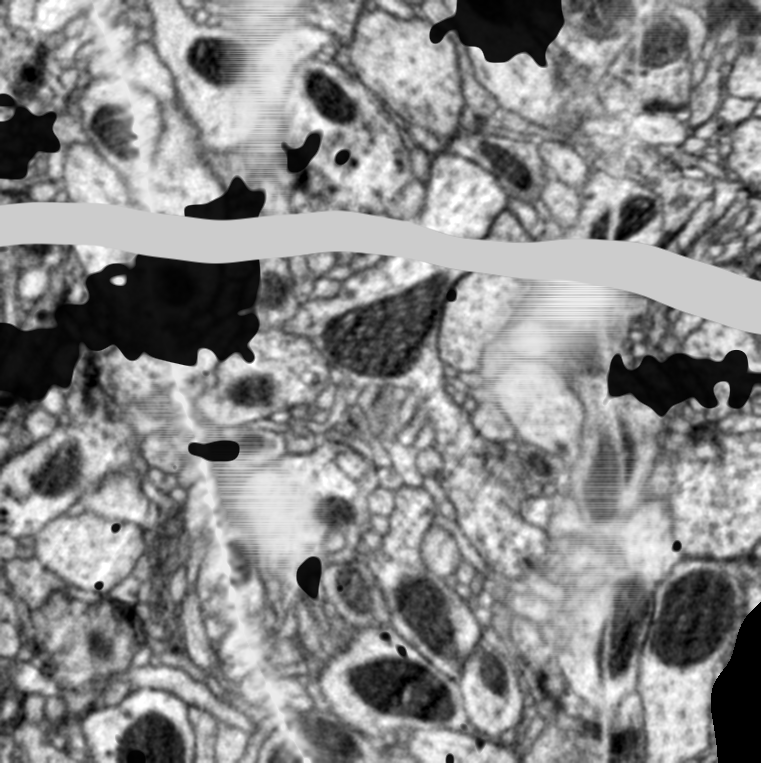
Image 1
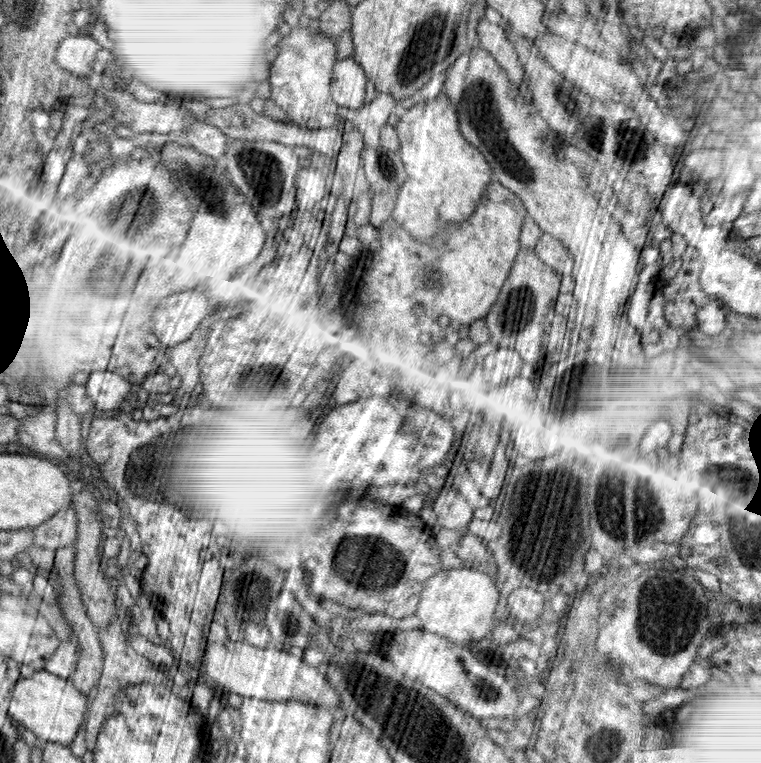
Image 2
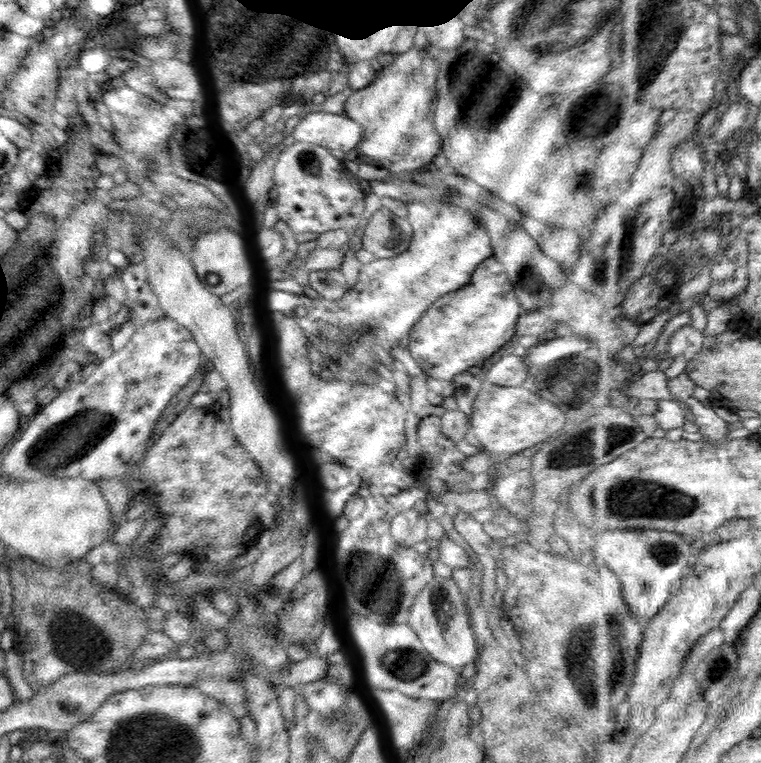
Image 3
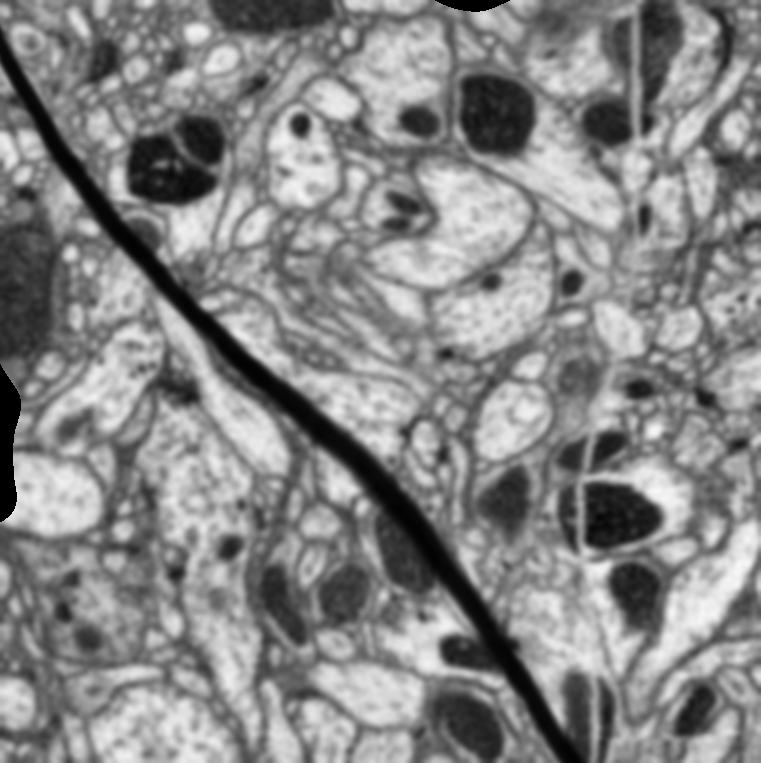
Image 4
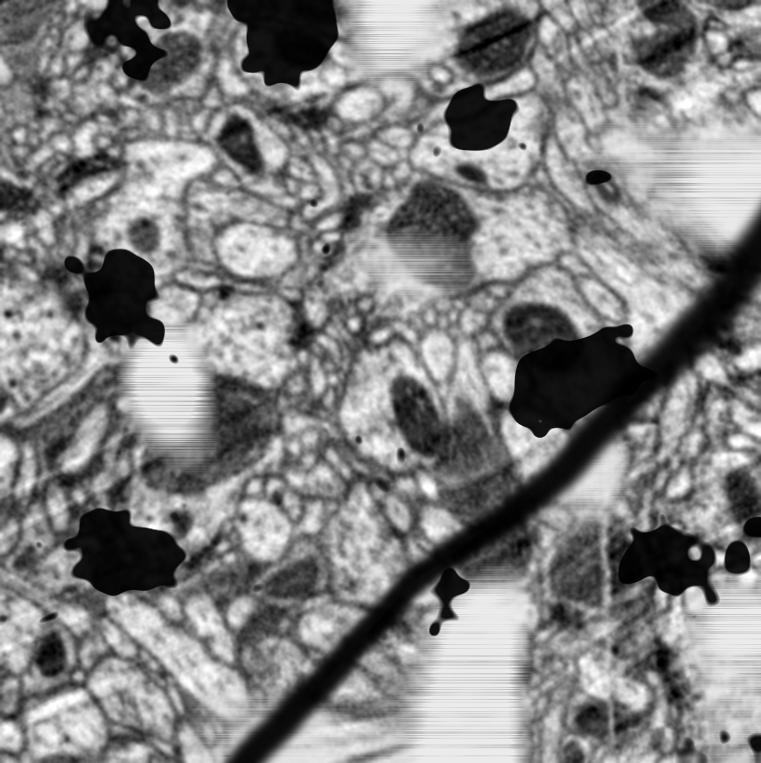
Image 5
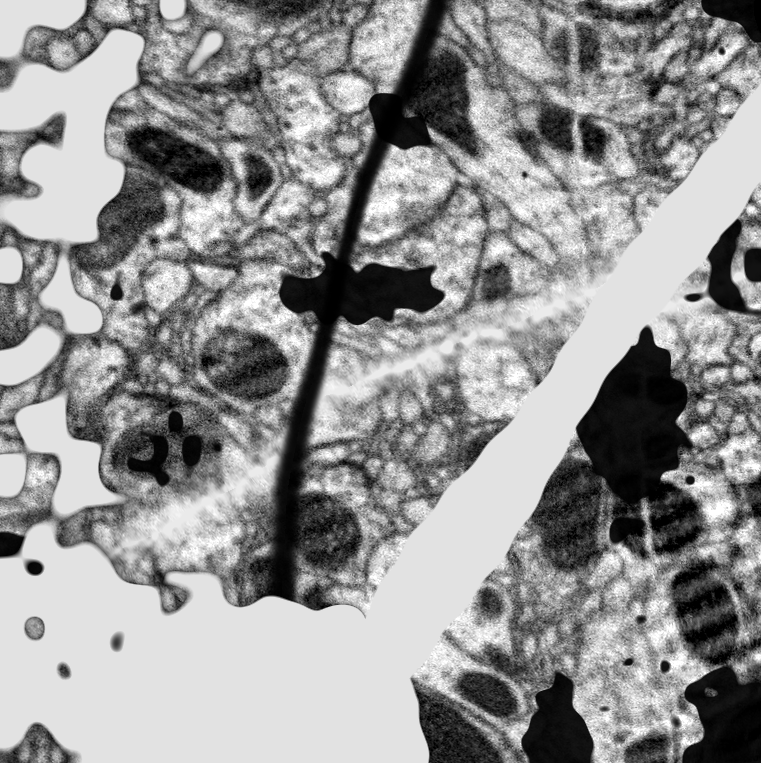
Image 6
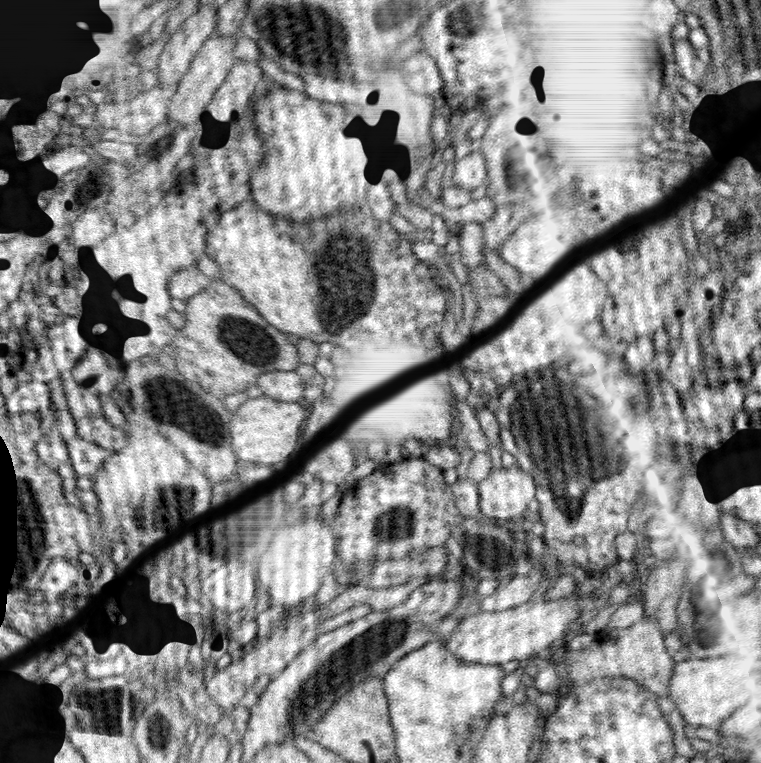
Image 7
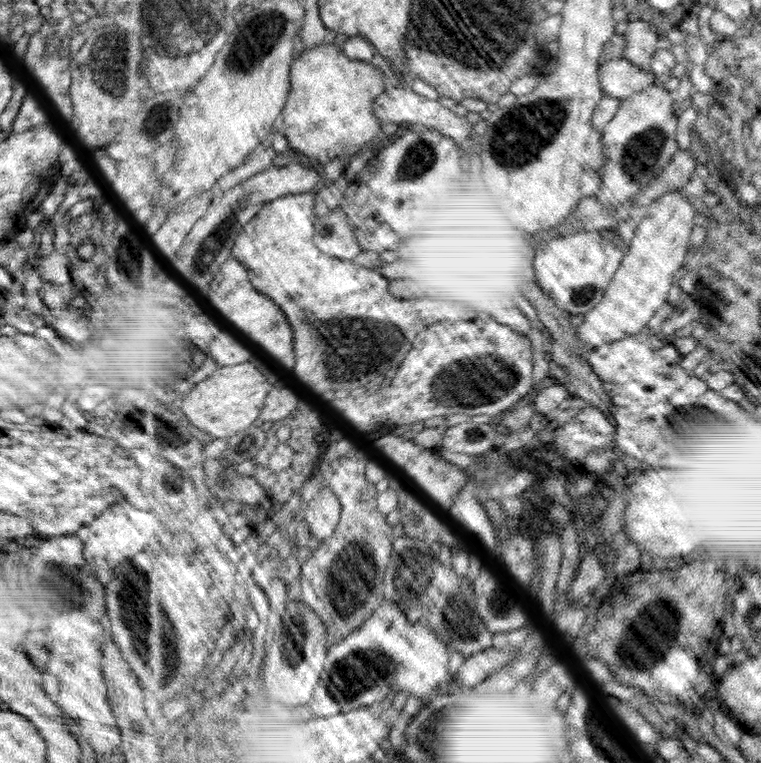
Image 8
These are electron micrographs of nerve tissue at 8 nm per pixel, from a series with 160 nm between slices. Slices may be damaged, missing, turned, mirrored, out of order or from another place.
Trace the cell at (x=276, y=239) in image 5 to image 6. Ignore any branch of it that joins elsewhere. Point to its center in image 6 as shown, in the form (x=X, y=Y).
(x=188, y=163)

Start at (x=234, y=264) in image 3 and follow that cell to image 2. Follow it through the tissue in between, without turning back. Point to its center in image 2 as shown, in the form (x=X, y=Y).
(x=178, y=316)

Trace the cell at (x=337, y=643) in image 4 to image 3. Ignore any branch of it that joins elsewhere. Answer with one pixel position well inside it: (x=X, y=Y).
(x=389, y=656)

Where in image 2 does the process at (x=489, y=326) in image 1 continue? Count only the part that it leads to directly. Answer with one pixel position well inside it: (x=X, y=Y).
(x=458, y=278)

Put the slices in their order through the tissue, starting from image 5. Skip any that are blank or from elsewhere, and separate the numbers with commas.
5, 7, 2, 6, 4, 3, 8, 1

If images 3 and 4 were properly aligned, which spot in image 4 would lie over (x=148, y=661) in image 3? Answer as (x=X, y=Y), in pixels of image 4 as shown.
(x=153, y=661)

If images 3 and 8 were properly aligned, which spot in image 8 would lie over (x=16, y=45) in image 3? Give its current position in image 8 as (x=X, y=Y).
(x=753, y=42)

